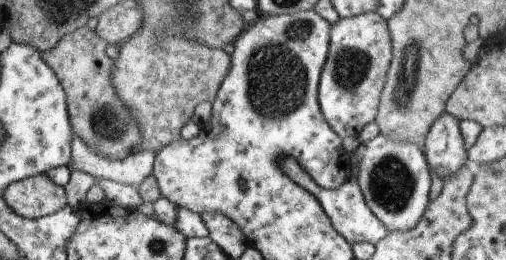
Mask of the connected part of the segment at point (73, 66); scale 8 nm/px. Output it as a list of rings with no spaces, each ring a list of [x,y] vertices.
[[[85,25],[74,32],[61,36],[55,47],[40,52],[40,56],[56,73],[64,87],[69,121],[74,135],[78,135],[97,155],[106,159],[124,159],[133,153],[130,149],[136,146],[142,137],[134,118],[130,115],[130,111],[127,111],[127,108],[115,93],[110,78],[110,71],[114,63],[105,52],[107,45],[108,43],[96,32],[96,29],[91,29]]]

